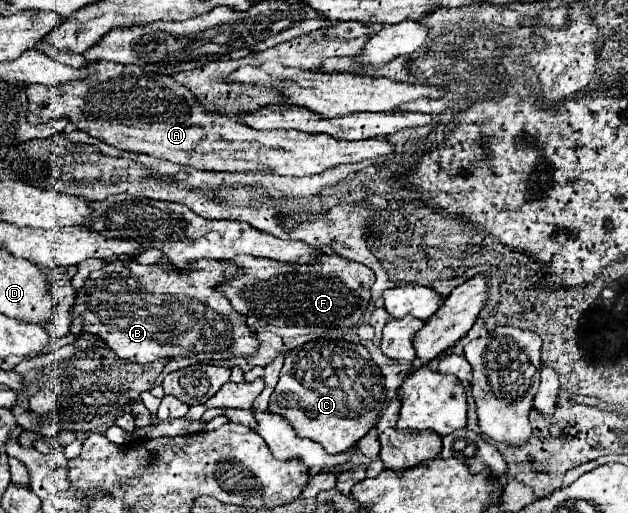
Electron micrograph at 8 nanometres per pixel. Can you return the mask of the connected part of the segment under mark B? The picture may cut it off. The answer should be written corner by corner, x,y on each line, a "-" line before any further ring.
115,260
101,270
89,274
77,296
75,314
83,318
83,332
99,336
109,346
109,350
129,362
143,364
157,358
197,358
199,362
211,364
235,356
249,356
255,354
259,342
255,334
247,328
245,318
235,312
227,298
215,288
221,278
235,276
235,272
235,264
219,260
197,260
191,262
191,266
185,270
171,266
143,266
135,260

